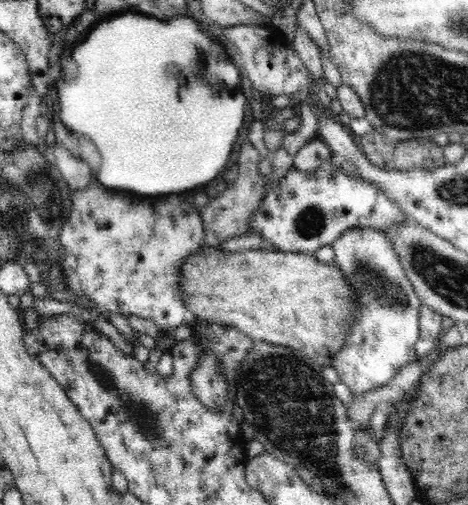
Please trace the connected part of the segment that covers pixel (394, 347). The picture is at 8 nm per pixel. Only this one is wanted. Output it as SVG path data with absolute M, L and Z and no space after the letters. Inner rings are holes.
M358 227L354 230L344 231L339 239L332 244L334 264L350 288L356 288L354 294L353 310L354 318L344 320L344 340L341 348L332 356L332 366L337 371L341 382L346 384L353 396L366 397L371 393L376 393L394 378L394 375L409 362L414 362L417 358L415 351L416 341L420 338L420 308L423 302L420 301L415 284L408 277L407 270L404 270L403 262L400 261L397 252L391 241L387 239L384 232L373 230L368 227Z

